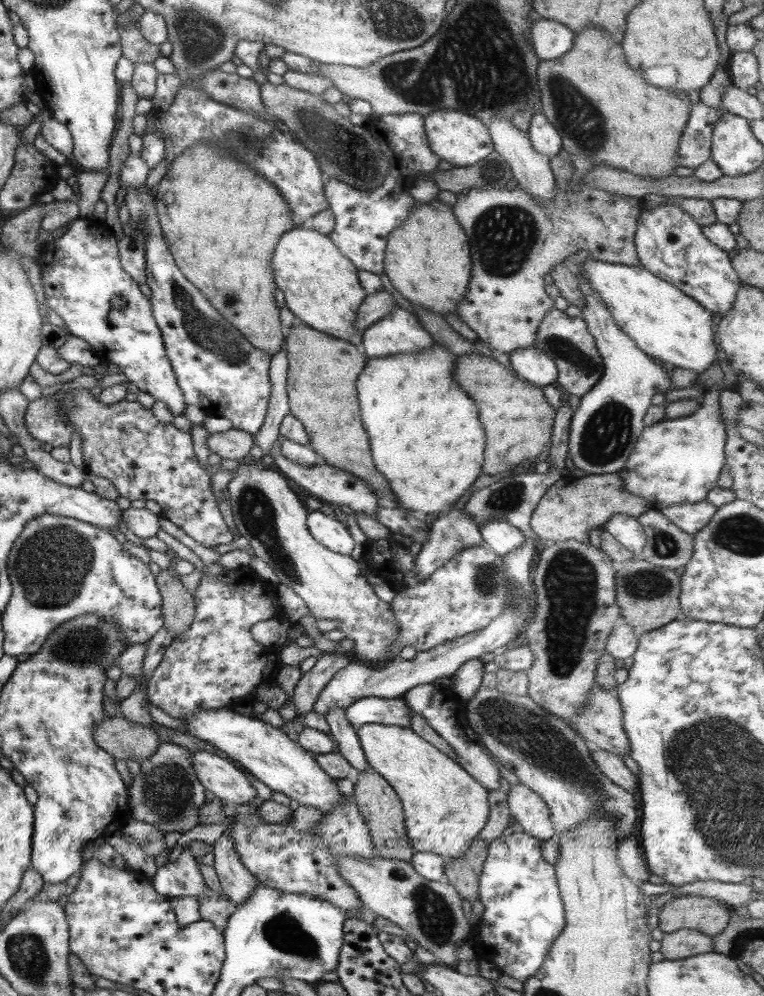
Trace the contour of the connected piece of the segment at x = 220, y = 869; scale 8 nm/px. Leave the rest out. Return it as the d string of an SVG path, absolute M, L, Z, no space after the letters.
M229 824L212 844L213 869L219 878L219 886L233 906L241 905L258 886L237 856L231 840Z

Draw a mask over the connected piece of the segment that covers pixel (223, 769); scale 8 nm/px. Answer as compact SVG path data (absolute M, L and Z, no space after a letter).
M198 750L191 752L191 767L197 775L197 781L220 801L247 805L256 796L249 780L227 758Z

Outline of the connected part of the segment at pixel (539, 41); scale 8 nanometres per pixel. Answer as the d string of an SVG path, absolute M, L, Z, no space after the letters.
M539 18L530 26L530 44L539 60L560 58L569 51L573 32L549 19Z

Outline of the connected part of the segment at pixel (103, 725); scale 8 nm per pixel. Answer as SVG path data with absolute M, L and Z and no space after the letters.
M118 711L115 716L106 716L103 712L101 722L97 722L97 726L93 726L93 741L100 749L107 751L107 754L114 760L133 760L138 763L149 758L158 747L157 735L151 726L133 724L127 718L120 716Z

